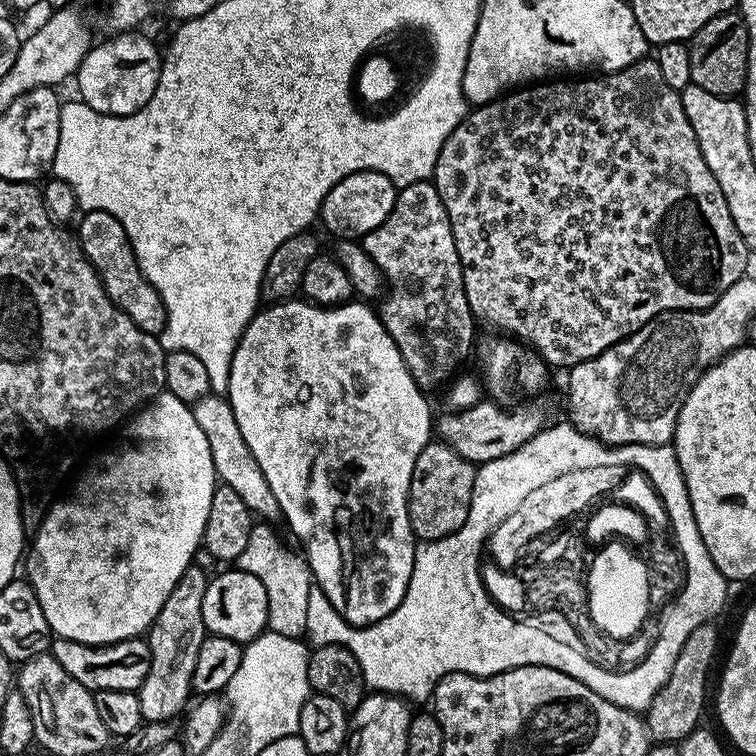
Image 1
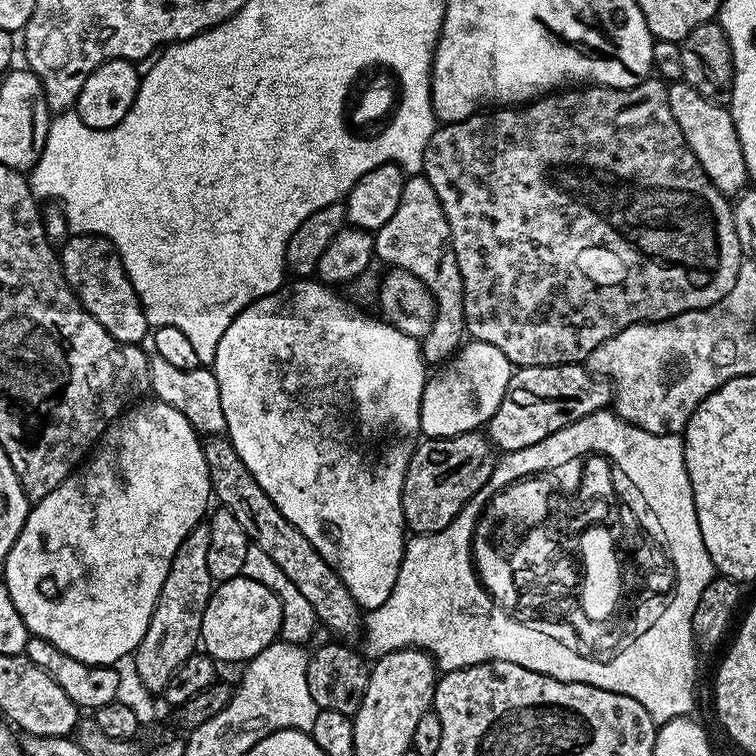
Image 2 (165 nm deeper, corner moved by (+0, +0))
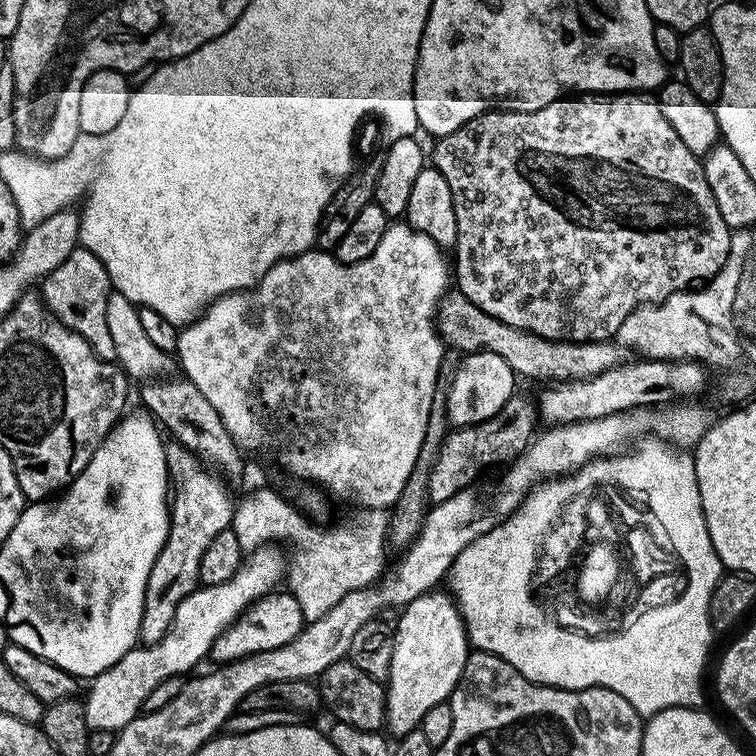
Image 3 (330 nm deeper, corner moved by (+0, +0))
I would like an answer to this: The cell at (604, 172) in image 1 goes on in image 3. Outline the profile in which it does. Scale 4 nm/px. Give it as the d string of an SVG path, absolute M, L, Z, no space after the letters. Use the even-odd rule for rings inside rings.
M613 92L611 94L576 94L571 98L573 100L567 100L567 98L555 100L550 102L550 106L542 106L542 110L534 110L533 112L506 112L503 110L483 112L481 116L475 116L473 120L466 122L458 130L454 130L454 134L439 137L433 143L436 145L430 148L430 164L431 167L437 168L442 174L442 178L446 178L446 183L450 186L450 194L454 194L454 218L458 222L458 238L454 249L454 255L456 255L456 260L454 256L454 284L462 295L470 298L470 302L474 302L474 306L478 306L478 310L486 310L486 314L498 318L498 322L506 322L506 326L521 328L527 332L538 334L542 338L573 340L573 342L612 340L616 335L618 326L622 326L622 322L626 322L628 315L639 304L659 304L660 301L670 298L670 294L689 291L693 285L703 285L716 276L718 270L722 270L722 266L728 257L732 232L726 226L722 213L718 210L718 202L714 202L714 194L710 190L710 182L706 182L701 157L696 156L690 150L686 150L682 138L678 138L678 134L674 134L674 126L670 126L670 122L666 122L666 117L662 115L660 109L659 99L655 95L642 92Z

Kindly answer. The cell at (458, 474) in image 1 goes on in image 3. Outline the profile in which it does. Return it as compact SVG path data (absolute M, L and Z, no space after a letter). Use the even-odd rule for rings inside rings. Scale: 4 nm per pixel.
M513 394L493 417L449 431L448 437L442 442L442 450L438 450L434 470L430 470L429 501L432 504L446 502L446 498L454 498L454 494L471 489L471 484L479 478L480 472L487 468L492 468L495 464L511 465L532 443L537 431L536 424L538 425L538 409L535 399L531 395Z

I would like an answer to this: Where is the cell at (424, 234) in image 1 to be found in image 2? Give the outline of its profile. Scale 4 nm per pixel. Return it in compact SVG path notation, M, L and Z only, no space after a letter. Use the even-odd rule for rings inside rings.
M412 174L405 179L398 210L394 210L390 222L386 222L386 226L379 228L374 235L377 261L385 260L385 265L414 274L414 278L421 280L426 290L430 290L436 303L436 317L430 330L420 340L420 352L425 365L443 365L455 356L466 340L464 287L446 214L438 202L434 186L430 186L423 174Z

